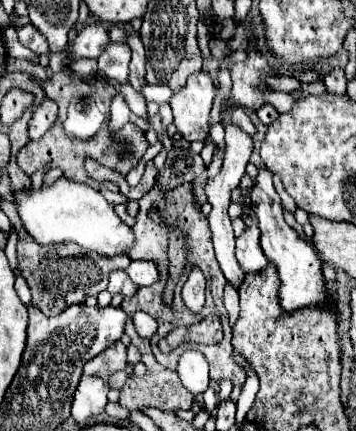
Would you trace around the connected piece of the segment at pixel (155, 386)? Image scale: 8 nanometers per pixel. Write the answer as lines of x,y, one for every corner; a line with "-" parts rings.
132,319
126,321
126,335
132,339
132,345
138,347
138,351
142,355
142,363
146,365
146,375
142,375
142,377
128,377
126,385
120,389
120,405
128,407
130,411
142,411
142,409
148,409
148,407
156,407
160,411
176,413
180,409
190,409
192,403
194,403
194,395
182,387
180,379
178,379
178,373
168,371
168,369
164,369
164,367
158,365
158,361
152,357
150,341
142,339
136,333

